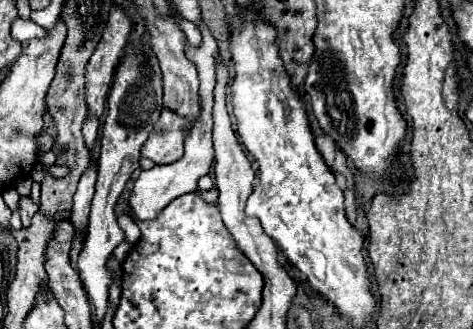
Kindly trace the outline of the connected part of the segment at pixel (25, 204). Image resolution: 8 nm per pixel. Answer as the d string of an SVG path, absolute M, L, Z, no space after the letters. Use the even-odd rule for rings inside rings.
M21 197L21 203L19 203L19 209L21 209L21 221L23 221L23 227L29 227L31 225L31 217L37 213L37 203L31 201L31 197Z

